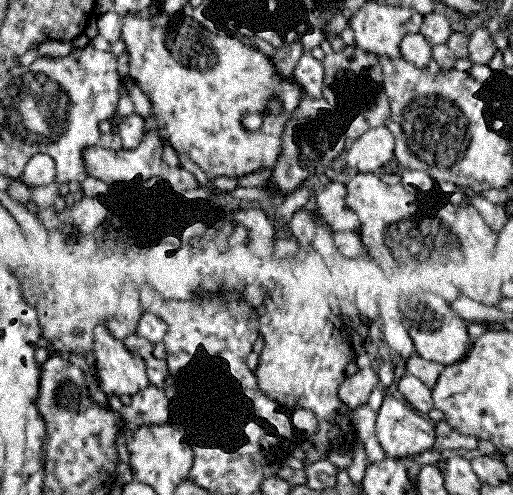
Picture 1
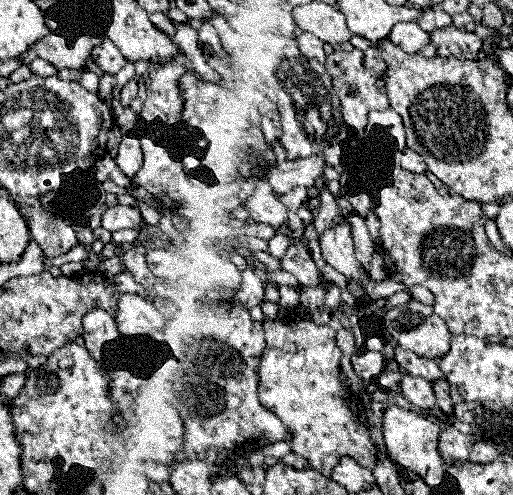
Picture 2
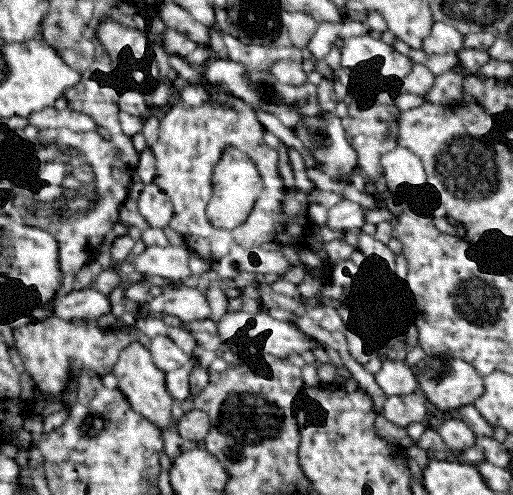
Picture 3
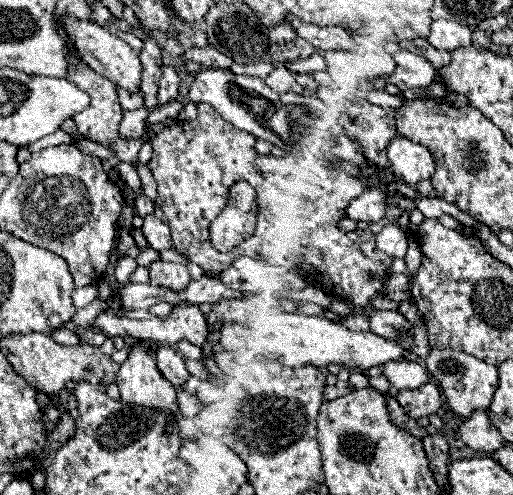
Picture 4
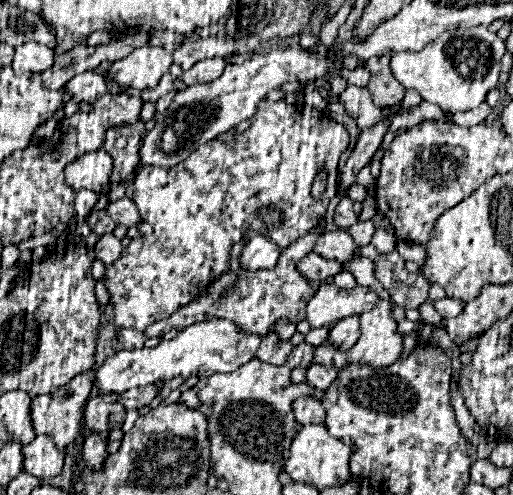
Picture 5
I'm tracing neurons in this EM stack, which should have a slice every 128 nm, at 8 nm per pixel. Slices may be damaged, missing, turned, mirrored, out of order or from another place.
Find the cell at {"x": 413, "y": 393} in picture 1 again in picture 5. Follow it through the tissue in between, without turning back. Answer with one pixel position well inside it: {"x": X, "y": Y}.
{"x": 40, "y": 458}

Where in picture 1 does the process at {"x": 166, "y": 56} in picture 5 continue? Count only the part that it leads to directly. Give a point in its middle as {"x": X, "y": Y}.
{"x": 379, "y": 29}

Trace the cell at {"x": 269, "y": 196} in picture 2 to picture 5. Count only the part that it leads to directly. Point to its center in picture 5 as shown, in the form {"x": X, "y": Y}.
{"x": 260, "y": 254}

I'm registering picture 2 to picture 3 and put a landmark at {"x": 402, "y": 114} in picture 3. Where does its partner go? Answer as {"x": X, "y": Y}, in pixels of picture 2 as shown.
{"x": 386, "y": 68}

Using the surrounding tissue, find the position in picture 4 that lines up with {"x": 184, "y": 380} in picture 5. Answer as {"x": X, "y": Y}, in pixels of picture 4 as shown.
{"x": 339, "y": 371}

